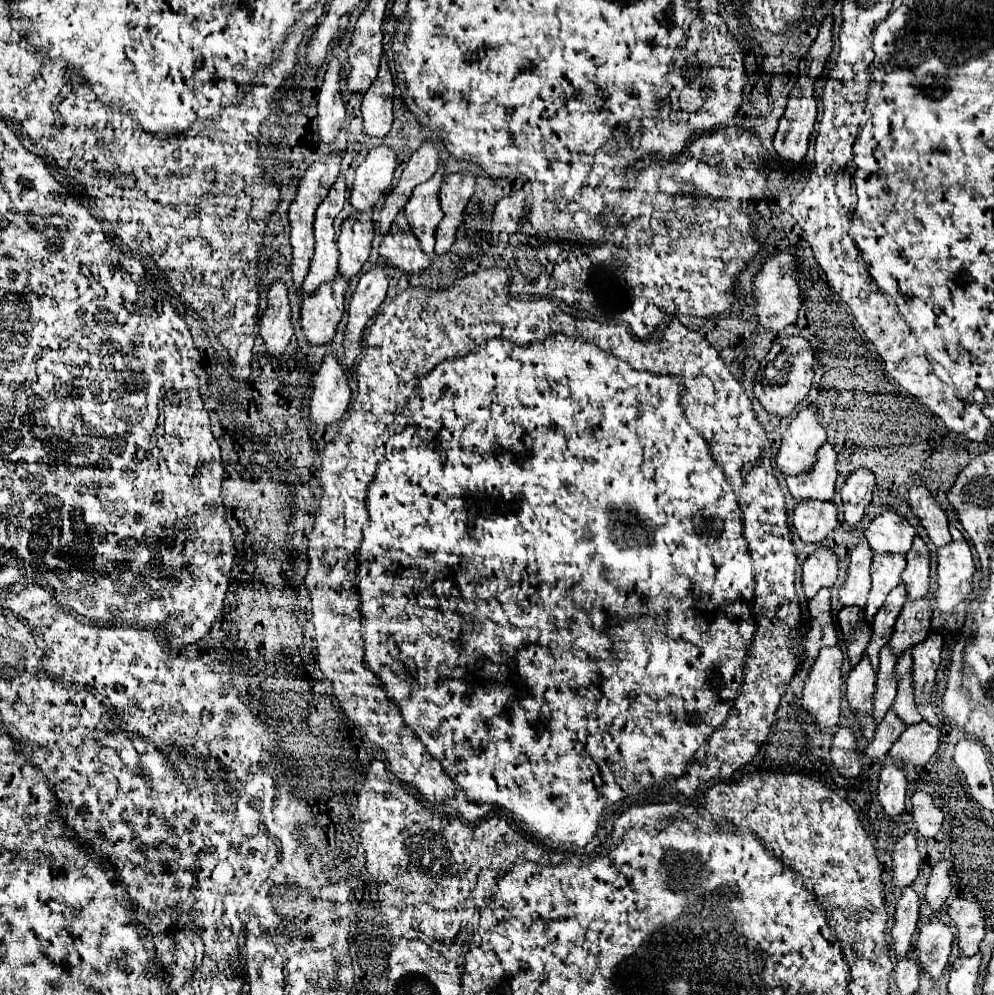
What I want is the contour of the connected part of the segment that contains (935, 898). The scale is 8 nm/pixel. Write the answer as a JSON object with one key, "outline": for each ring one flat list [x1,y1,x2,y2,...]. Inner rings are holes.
{"outline":[[946,860,938,862,928,878,926,884,926,904,932,912,940,912,950,896,950,868]]}

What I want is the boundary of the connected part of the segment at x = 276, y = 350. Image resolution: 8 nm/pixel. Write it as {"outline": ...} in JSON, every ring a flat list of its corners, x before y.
{"outline":[[274,282,268,290,268,306,260,318,260,336,268,358,280,358,292,338,288,290,282,282]]}

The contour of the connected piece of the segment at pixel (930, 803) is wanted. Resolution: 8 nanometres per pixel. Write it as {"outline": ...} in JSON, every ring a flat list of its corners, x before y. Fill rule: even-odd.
{"outline":[[914,792,912,796,912,818,916,824,916,830,924,838,934,838,942,830,944,814,934,804,934,798,926,792]]}

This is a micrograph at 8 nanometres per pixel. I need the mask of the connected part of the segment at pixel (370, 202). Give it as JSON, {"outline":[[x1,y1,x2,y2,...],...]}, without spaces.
{"outline":[[388,146,374,148,356,170,356,178,350,192,350,204,360,212,370,210,378,202,378,198,390,188,394,168,394,152]]}

